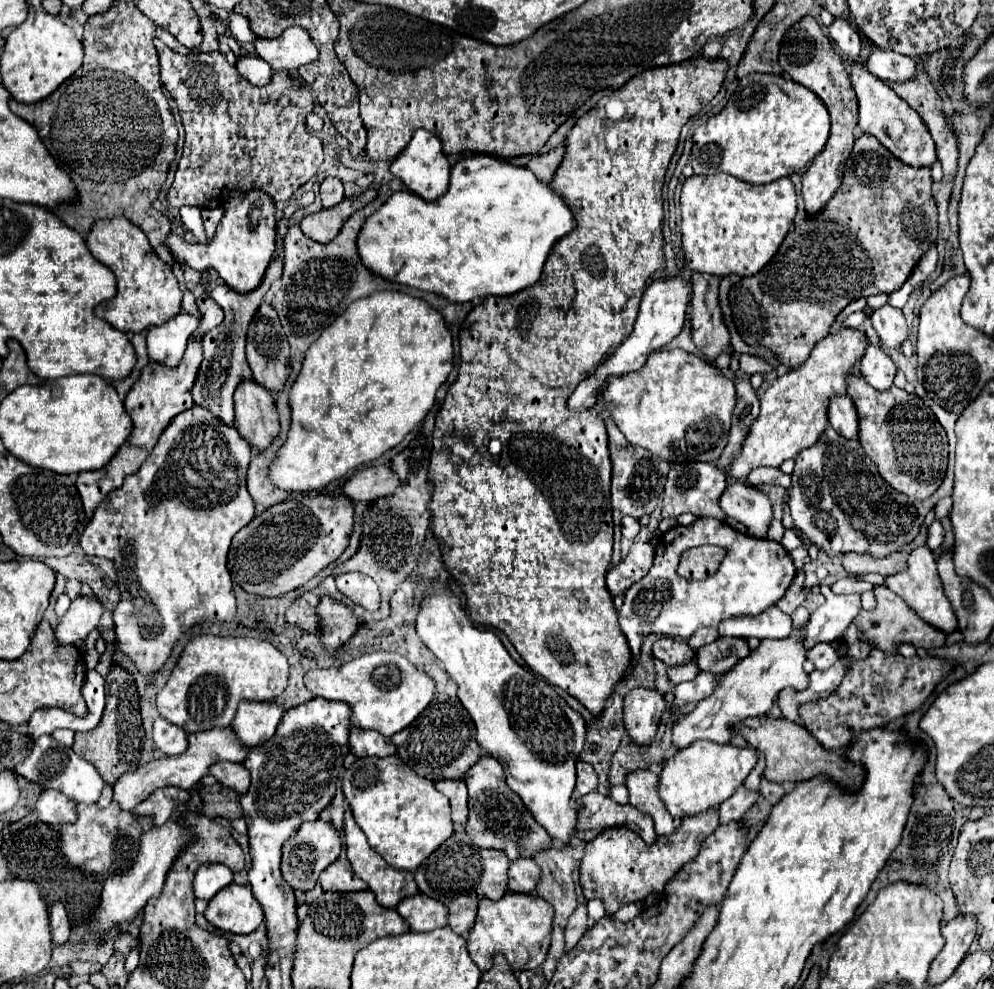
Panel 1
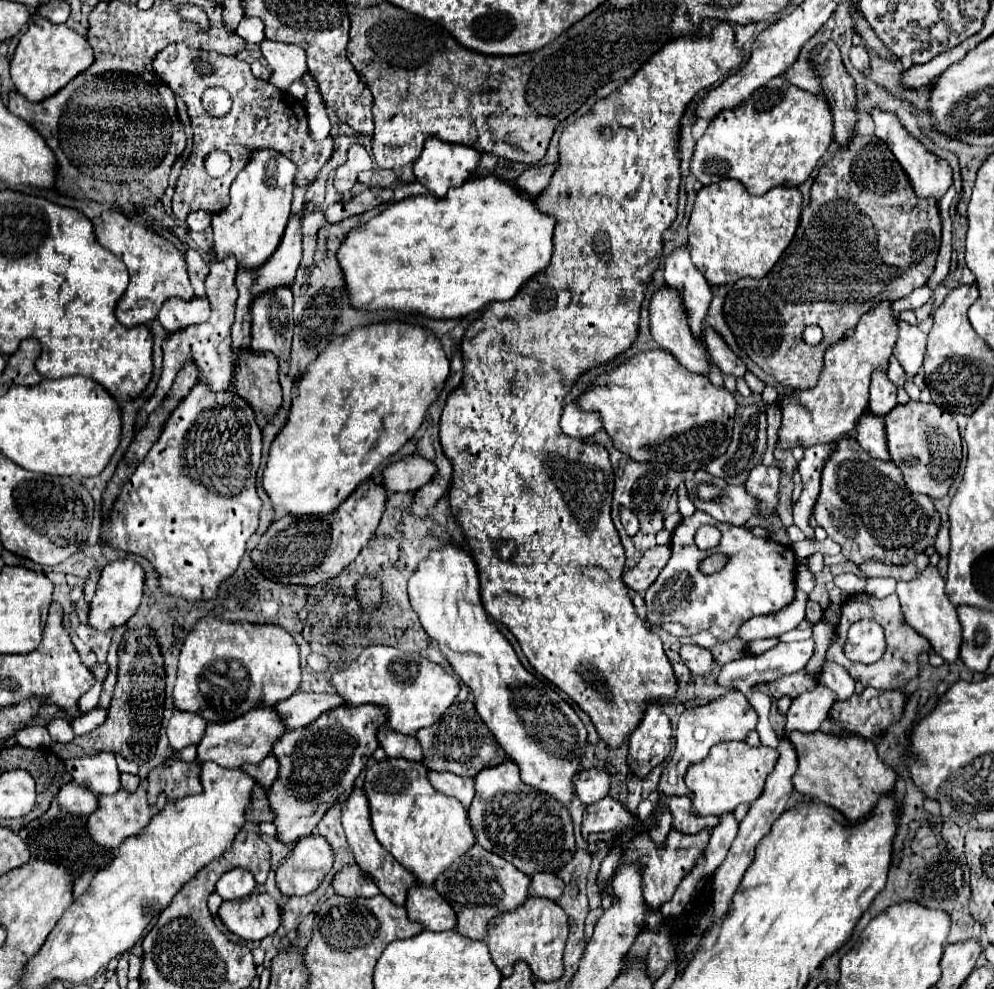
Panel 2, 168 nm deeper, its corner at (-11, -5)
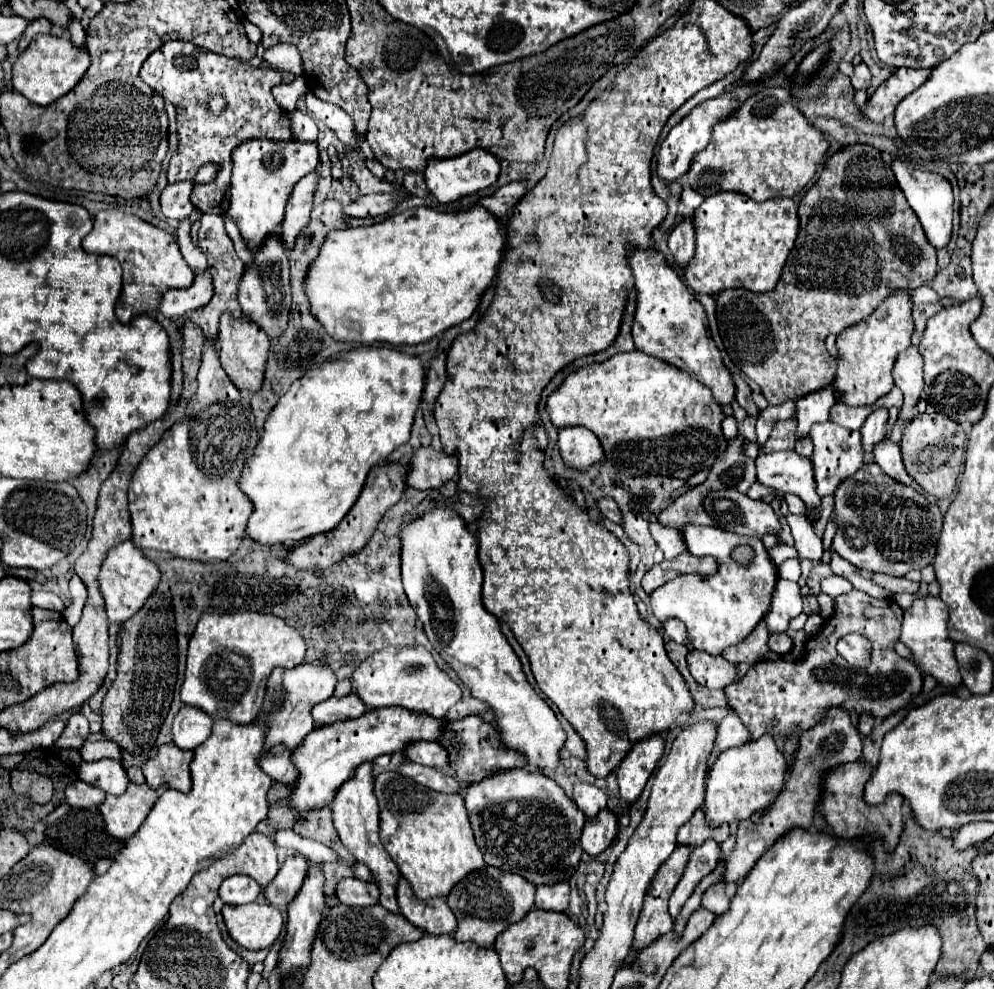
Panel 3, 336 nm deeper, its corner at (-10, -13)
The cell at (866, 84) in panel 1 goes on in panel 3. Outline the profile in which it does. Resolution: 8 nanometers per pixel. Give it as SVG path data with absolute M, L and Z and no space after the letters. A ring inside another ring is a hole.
M898 159L892 161L892 171L896 175L896 181L898 181L900 189L906 195L908 205L918 215L928 241L936 249L948 245L950 235L952 235L952 213L954 213L954 207L952 207L952 185L950 185L950 181L946 177L942 177L942 175L936 175L936 173L916 171L914 165L910 165L908 161L898 161Z

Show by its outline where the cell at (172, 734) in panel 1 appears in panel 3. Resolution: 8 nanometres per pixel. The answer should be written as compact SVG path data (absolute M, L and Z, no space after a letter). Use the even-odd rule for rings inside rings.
M182 707L172 725L172 741L176 747L184 751L194 751L202 745L212 733L212 719L196 709L196 707Z

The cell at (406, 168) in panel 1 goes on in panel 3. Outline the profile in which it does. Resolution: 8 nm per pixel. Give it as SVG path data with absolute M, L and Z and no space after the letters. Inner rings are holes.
M474 149L468 151L460 157L450 157L450 159L428 159L428 165L424 169L424 181L428 185L428 191L440 201L440 203L454 203L466 195L472 195L480 189L486 189L494 185L498 179L500 165L492 153L486 153L484 149Z

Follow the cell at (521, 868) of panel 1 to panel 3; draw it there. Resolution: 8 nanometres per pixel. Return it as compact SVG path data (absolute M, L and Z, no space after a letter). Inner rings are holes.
M566 881L556 885L538 885L536 887L536 907L546 911L566 911L568 909L570 887Z

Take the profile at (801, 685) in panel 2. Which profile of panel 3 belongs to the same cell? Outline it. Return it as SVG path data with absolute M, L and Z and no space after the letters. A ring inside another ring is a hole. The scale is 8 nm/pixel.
M852 589L846 595L836 597L834 615L830 619L826 619L820 633L806 643L806 655L802 661L796 661L796 663L768 661L768 659L758 661L756 665L752 665L748 669L748 673L744 675L742 681L732 683L724 689L724 695L728 697L728 705L734 707L738 717L750 729L752 739L760 739L766 731L772 731L772 735L784 735L784 737L788 733L792 733L796 727L806 731L806 729L814 727L818 721L822 721L826 709L830 709L830 707L844 707L846 711L858 713L858 715L872 713L872 715L876 715L876 719L884 719L884 717L896 713L898 709L910 705L912 699L922 689L922 673L916 669L916 665L912 661L900 657L894 649L894 645L900 641L900 621L902 621L902 609L892 599L876 601L874 597ZM846 633L862 633L862 635L868 635L868 639L872 641L872 663L864 671L846 667L846 661L836 651L838 639ZM856 673L866 675L866 681L862 685L858 685L854 681Z

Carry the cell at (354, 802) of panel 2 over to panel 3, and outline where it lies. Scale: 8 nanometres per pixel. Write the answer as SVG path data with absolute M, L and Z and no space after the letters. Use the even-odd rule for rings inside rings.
M362 763L356 769L356 775L340 787L340 791L336 793L336 799L332 803L332 817L334 817L334 827L340 835L342 845L356 857L356 861L364 863L370 869L372 881L380 887L380 905L392 913L400 913L398 901L396 901L396 885L400 879L400 871L378 839L378 821L380 819L378 819L378 801L374 795L372 763Z

